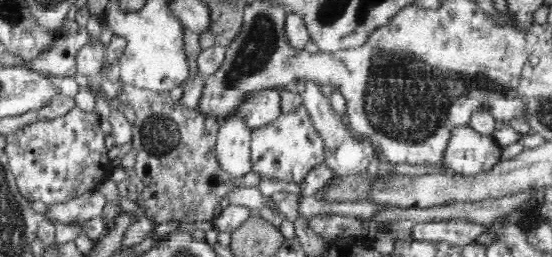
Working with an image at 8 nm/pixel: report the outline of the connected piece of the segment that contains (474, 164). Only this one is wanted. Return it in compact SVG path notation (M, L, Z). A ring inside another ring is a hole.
M471 122L455 123L449 129L441 161L451 173L476 175L498 163L499 153L493 135L477 131Z

